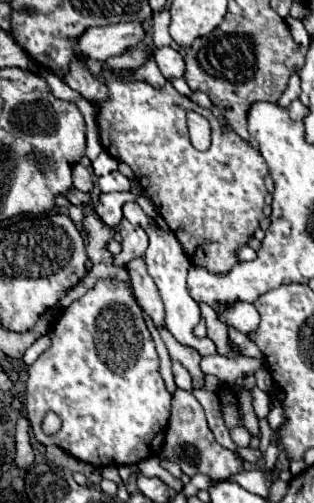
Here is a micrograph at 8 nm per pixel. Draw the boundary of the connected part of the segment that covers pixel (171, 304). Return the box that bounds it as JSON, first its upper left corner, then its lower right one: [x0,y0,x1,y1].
[124,203,216,357]

